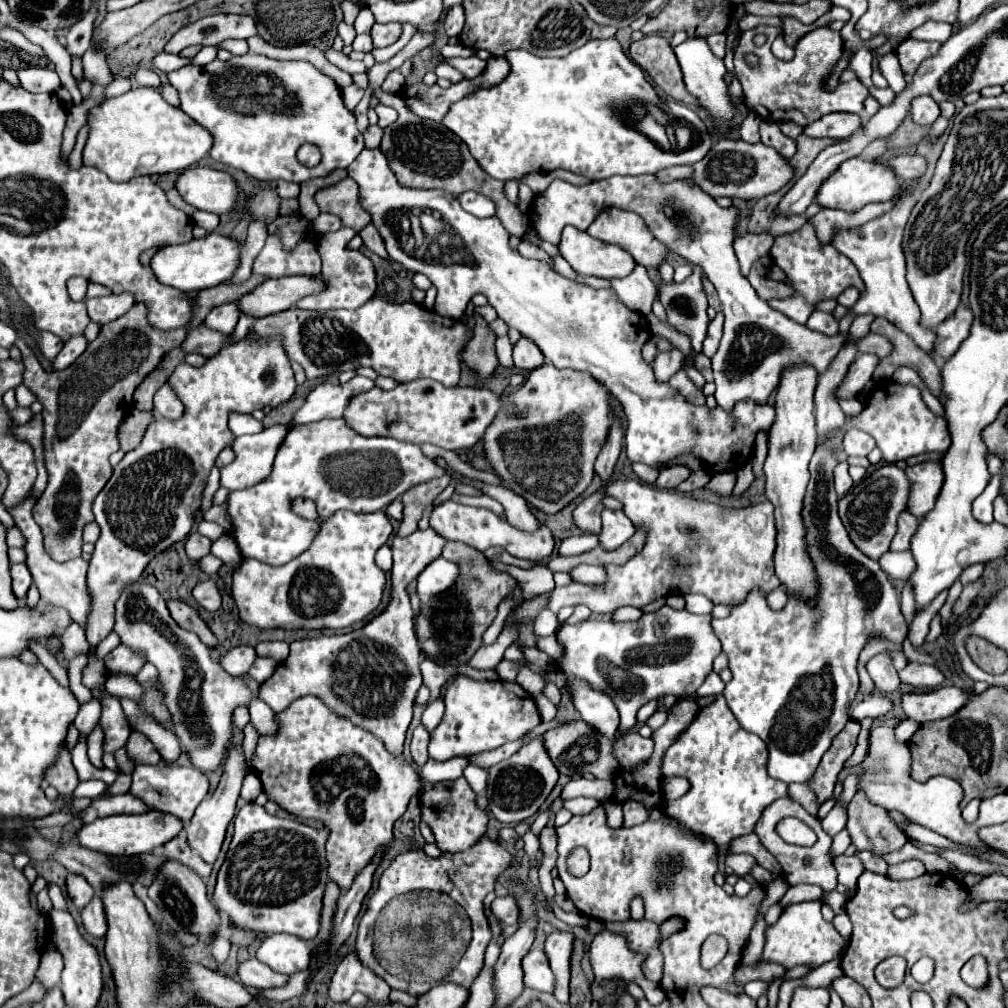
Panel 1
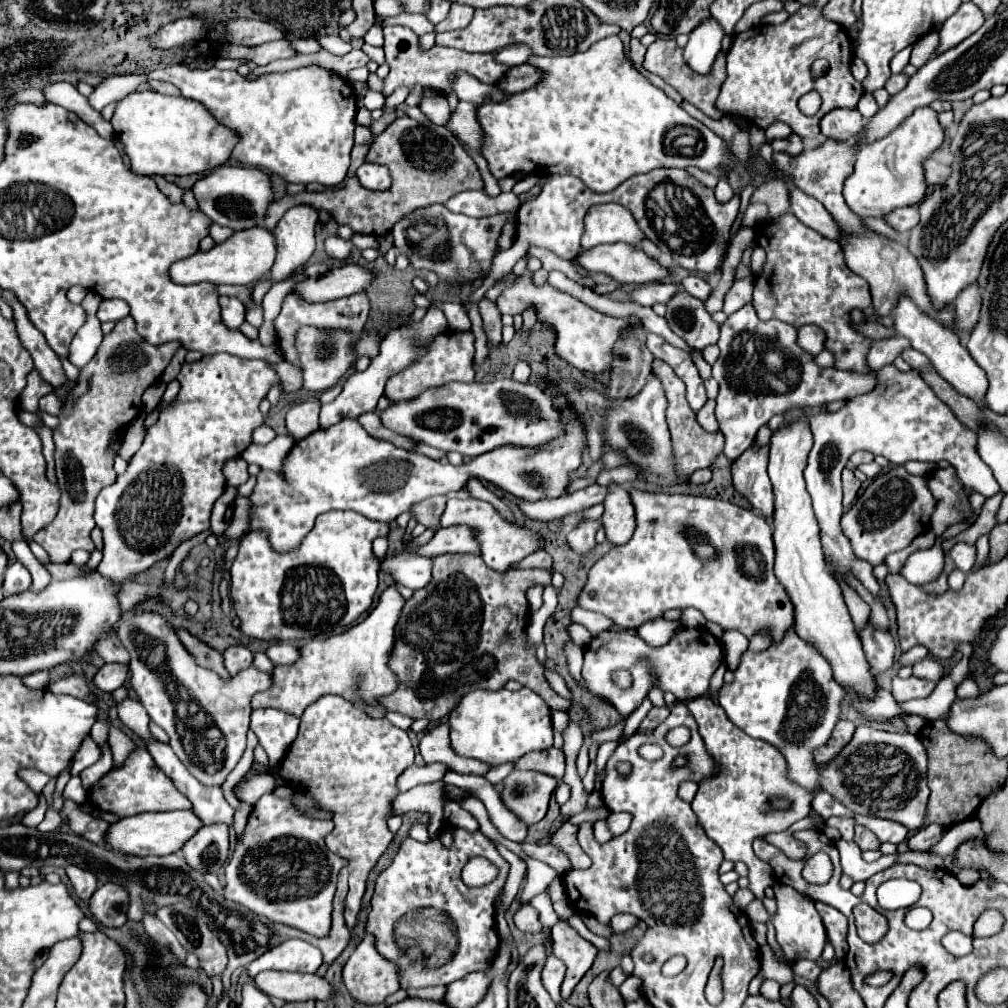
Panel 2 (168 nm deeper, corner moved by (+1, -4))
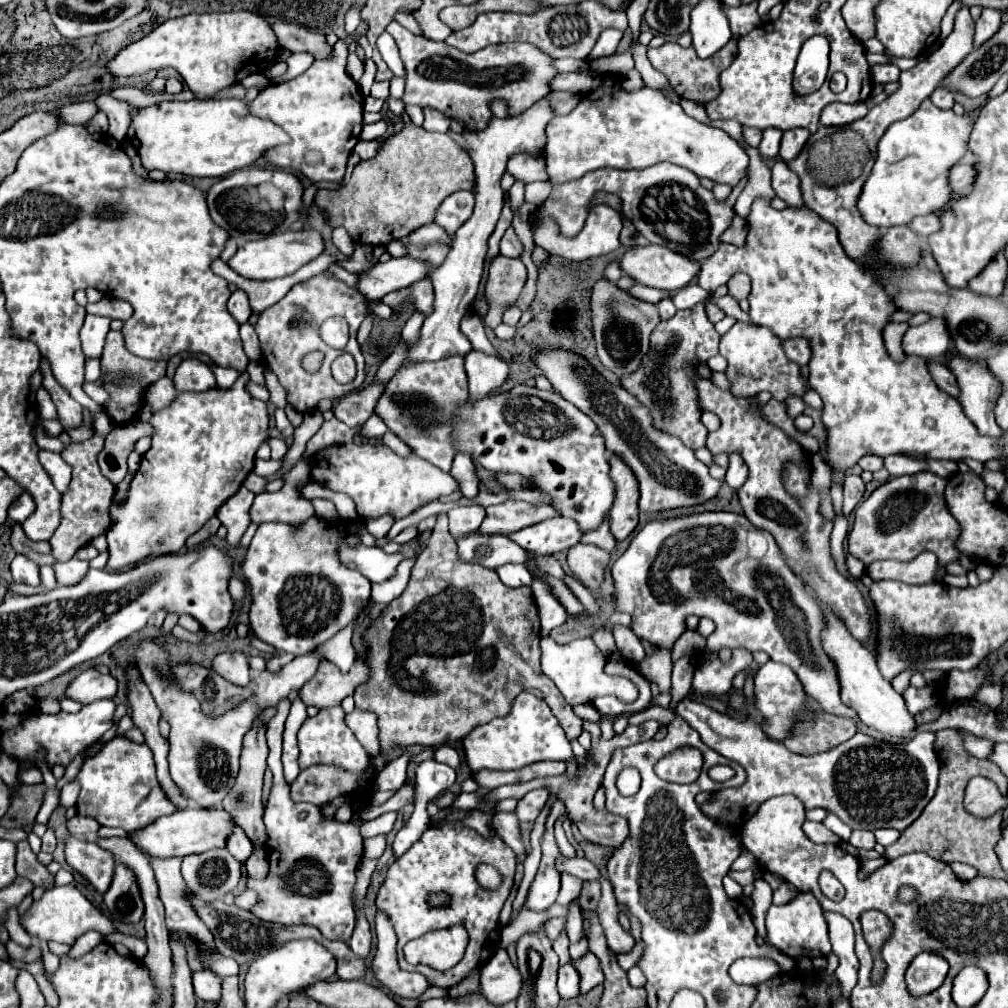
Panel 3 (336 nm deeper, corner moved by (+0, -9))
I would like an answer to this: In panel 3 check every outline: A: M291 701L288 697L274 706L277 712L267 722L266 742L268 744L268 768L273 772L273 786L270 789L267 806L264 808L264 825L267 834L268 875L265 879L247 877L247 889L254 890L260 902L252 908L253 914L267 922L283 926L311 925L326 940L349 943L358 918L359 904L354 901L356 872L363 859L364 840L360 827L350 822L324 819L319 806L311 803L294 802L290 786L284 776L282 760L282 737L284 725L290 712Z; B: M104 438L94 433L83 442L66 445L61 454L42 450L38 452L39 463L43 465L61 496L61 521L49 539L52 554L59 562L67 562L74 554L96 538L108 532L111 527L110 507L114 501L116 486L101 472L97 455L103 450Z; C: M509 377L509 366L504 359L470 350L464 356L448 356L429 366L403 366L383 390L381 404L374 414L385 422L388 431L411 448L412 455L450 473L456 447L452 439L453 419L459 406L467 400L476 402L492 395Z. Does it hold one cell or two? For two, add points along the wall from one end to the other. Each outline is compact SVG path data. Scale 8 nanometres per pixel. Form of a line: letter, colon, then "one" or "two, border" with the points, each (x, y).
A: one
B: two, border (61, 454), (61, 457), (71, 468), (71, 477), (62, 495)
C: two, border (464, 357), (463, 369), (467, 377), (468, 399)

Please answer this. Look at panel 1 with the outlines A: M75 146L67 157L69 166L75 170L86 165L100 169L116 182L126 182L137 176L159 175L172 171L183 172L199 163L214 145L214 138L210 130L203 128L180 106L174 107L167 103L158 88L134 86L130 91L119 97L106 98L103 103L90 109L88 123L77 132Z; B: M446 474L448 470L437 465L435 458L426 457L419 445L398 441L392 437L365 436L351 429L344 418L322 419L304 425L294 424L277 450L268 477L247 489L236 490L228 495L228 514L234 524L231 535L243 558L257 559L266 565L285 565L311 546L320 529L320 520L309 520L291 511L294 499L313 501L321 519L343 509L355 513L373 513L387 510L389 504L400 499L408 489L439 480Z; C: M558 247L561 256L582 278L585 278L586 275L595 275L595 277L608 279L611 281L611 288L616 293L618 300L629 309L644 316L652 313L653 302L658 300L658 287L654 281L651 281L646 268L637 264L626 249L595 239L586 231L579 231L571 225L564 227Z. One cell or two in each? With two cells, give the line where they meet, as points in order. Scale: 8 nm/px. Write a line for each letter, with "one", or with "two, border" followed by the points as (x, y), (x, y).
A: two, border (88, 122), (88, 134), (81, 152), (81, 160), (84, 163)
B: one
C: two, border (638, 264), (625, 276), (610, 280)

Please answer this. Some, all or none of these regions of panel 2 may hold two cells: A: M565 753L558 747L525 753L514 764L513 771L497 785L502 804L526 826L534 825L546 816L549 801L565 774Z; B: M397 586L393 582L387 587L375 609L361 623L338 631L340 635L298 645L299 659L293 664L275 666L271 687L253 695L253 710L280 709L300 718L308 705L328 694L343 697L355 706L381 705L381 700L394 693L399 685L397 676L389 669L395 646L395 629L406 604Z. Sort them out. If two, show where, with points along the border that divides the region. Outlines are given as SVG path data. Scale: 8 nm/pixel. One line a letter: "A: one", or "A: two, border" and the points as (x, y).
A: two, border (514, 768), (545, 772), (559, 781)
B: one

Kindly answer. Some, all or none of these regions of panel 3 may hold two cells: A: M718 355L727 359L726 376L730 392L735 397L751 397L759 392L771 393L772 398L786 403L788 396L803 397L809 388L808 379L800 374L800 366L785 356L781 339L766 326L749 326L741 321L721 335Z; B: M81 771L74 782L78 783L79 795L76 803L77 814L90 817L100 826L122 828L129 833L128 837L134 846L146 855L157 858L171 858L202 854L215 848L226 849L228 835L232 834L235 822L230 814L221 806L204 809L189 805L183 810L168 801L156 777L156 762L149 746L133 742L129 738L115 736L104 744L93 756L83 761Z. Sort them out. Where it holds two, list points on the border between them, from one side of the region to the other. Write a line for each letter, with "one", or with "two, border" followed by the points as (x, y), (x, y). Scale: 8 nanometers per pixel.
A: one
B: two, border (178, 810), (162, 815), (148, 825), (129, 833)

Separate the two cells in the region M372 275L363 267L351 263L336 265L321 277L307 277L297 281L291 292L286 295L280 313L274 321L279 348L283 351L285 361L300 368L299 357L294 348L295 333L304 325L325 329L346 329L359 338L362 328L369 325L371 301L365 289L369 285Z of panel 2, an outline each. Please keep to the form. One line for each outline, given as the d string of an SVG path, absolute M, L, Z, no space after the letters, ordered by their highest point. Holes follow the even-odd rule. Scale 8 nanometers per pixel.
M348 262L330 268L321 277L309 276L297 281L291 293L310 303L334 301L365 290L371 279L366 269Z
M365 290L344 298L322 303L310 303L298 297L295 293L288 293L284 298L280 313L274 321L275 332L277 332L279 348L283 351L285 361L295 367L300 368L299 357L296 348L294 348L295 333L298 328L304 325L321 327L325 329L346 329L354 334L354 338L359 338L362 328L369 325L369 314L371 311L371 301L366 295Z

